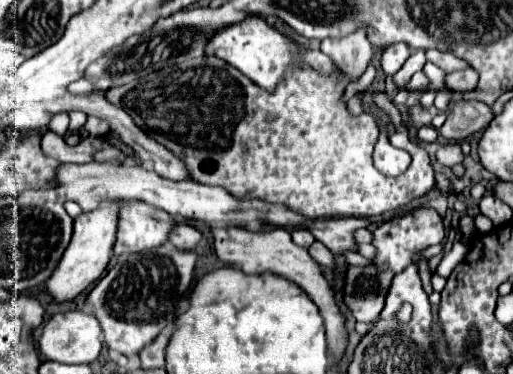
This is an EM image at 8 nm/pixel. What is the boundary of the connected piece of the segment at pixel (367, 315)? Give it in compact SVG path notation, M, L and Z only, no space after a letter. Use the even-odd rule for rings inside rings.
M420 208L412 214L406 214L402 218L392 218L378 226L372 232L372 246L376 248L376 256L372 258L370 266L348 266L346 268L346 278L344 278L344 304L352 312L352 316L358 322L374 322L378 314L384 308L384 296L388 296L388 288L392 284L392 278L402 272L406 266L416 262L418 274L422 278L422 286L426 294L432 294L432 272L428 268L428 260L414 260L424 248L442 242L444 238L444 228L442 228L442 218L438 216L436 210L432 208Z

